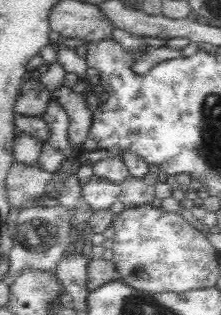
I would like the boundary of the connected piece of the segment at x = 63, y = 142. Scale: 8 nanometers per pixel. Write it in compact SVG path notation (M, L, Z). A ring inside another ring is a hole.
M52 96L49 98L47 108L43 110L41 118L47 122L49 127L48 143L65 154L66 158L77 156L79 152L74 152L74 148L72 148L67 138L68 114L58 102L55 102Z

